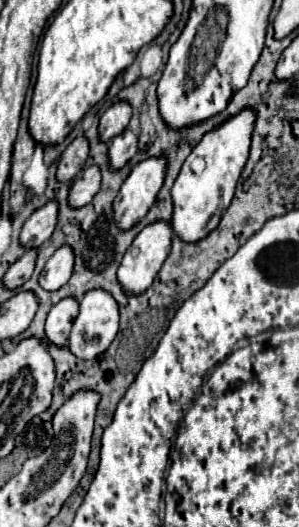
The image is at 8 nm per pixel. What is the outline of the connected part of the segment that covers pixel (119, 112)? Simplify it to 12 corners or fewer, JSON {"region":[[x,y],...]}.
{"region":[[112,105],[98,125],[102,143],[120,135],[132,117],[132,107]]}

